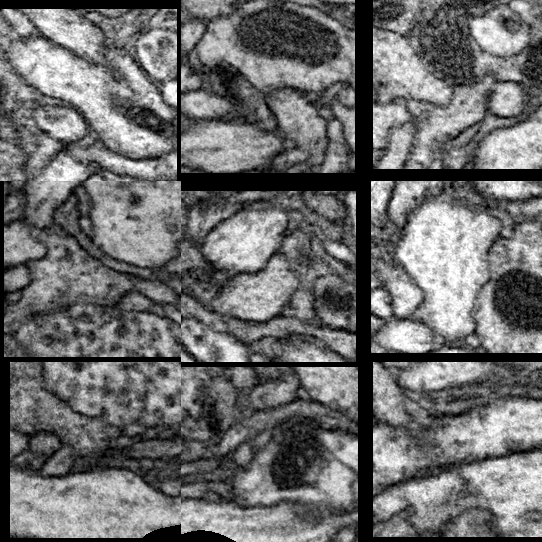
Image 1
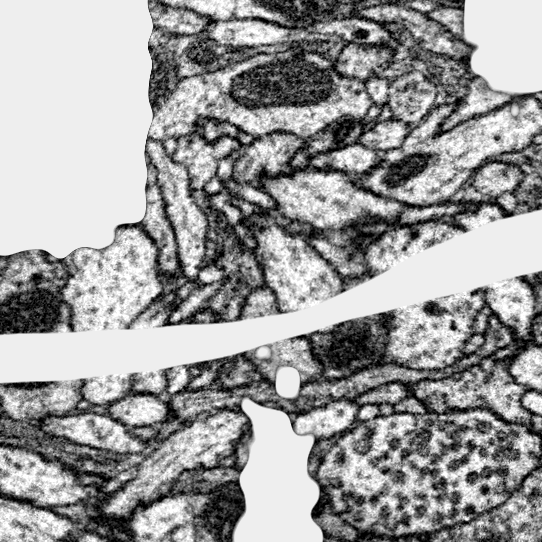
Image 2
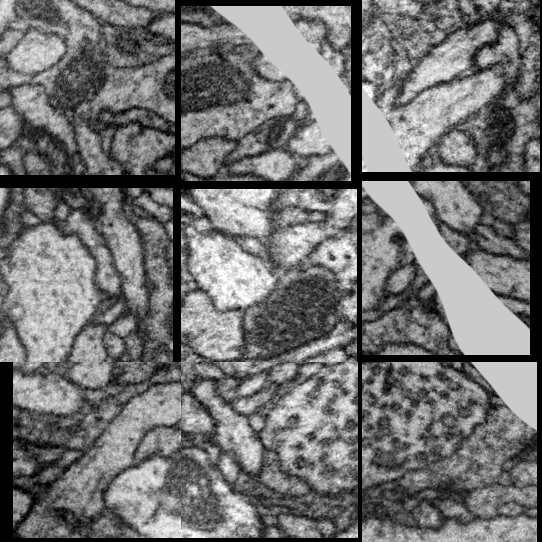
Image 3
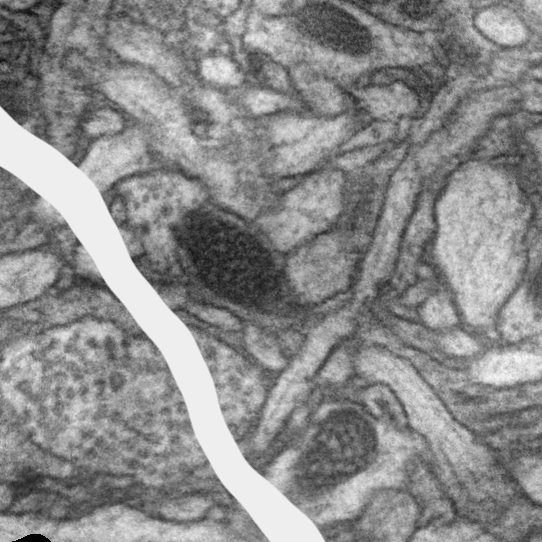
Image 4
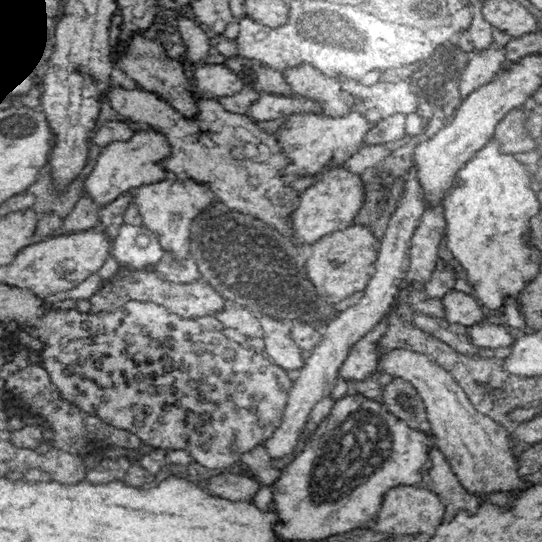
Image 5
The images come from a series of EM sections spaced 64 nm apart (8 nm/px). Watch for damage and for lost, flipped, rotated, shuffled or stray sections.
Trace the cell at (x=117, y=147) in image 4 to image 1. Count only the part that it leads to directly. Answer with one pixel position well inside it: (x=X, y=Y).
(x=49, y=187)

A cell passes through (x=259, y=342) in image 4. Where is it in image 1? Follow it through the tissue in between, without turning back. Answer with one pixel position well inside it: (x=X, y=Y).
(x=241, y=378)

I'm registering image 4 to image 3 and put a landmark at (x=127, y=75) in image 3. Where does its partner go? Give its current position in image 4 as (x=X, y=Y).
(x=409, y=39)

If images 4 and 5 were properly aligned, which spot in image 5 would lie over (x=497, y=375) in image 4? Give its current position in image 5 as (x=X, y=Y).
(x=523, y=363)

